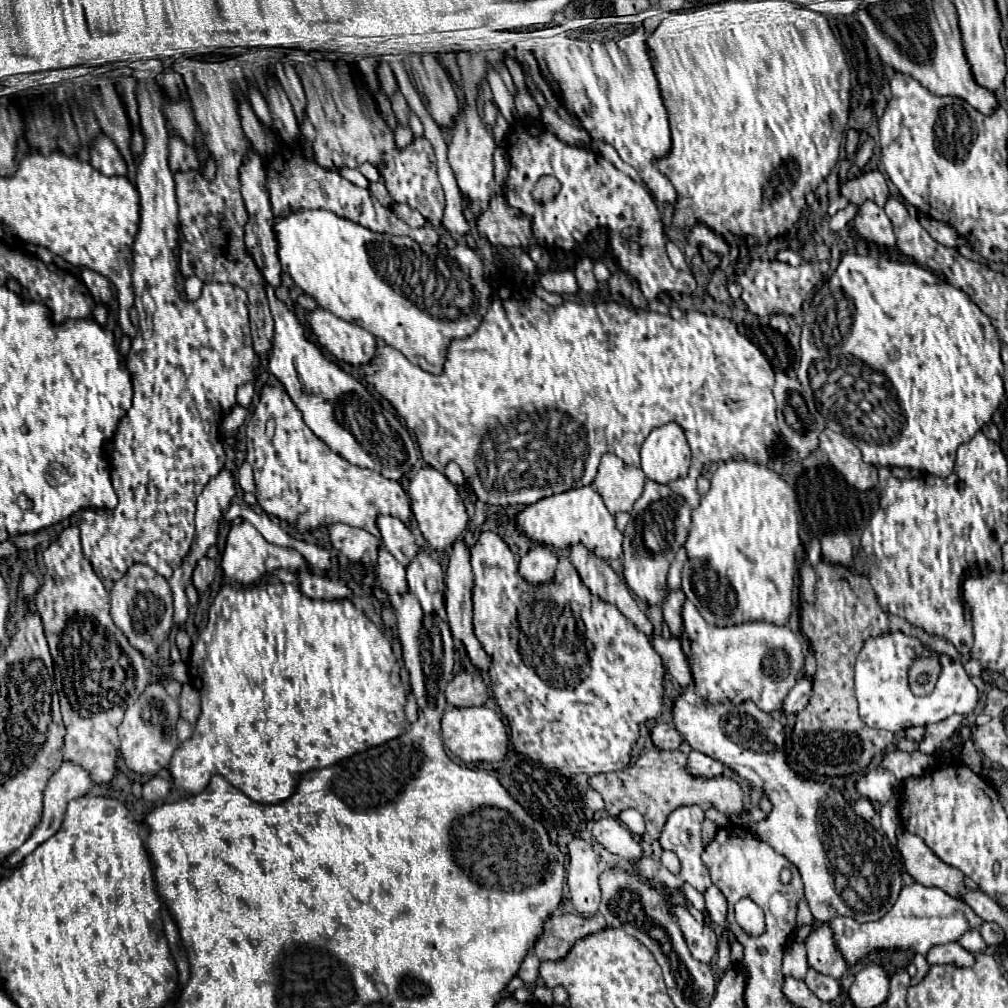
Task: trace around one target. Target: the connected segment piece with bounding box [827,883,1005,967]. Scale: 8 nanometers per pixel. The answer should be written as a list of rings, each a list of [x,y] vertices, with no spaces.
[[[921,883],[905,885],[891,907],[891,911],[877,921],[857,923],[851,917],[835,917],[827,921],[833,929],[833,939],[837,951],[843,955],[849,967],[857,965],[863,959],[869,959],[871,951],[911,951],[927,955],[931,947],[959,941],[963,933],[969,929],[977,929],[987,945],[1001,945],[1005,941],[1005,933],[997,923],[987,923],[973,913],[973,909],[951,895],[947,895],[939,887],[925,887]]]

